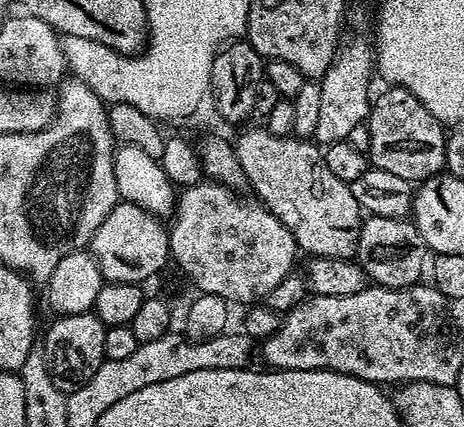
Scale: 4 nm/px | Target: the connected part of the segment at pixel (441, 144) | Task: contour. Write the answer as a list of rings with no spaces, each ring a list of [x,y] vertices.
[[[389,85],[388,91],[373,101],[366,125],[370,128],[369,163],[409,182],[421,182],[443,171],[447,135],[443,123],[416,96],[401,86]]]

